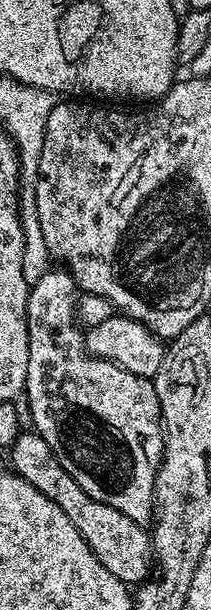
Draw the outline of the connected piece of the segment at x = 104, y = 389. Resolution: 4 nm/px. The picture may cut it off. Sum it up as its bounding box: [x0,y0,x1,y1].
[25,269,163,525]

